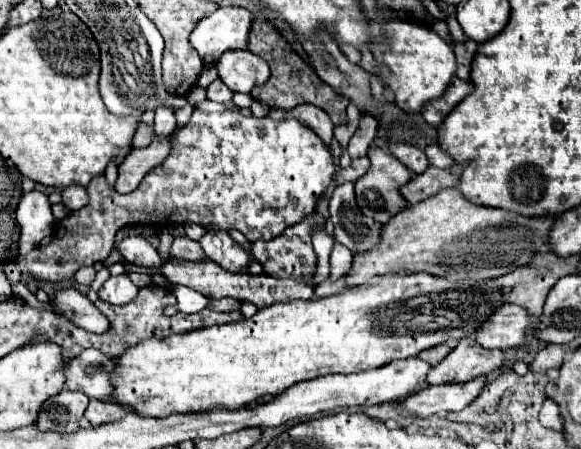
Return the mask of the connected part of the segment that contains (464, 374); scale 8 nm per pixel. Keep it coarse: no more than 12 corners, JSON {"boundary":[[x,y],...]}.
{"boundary":[[472,336],[428,374],[428,384],[468,382],[506,364]]}

